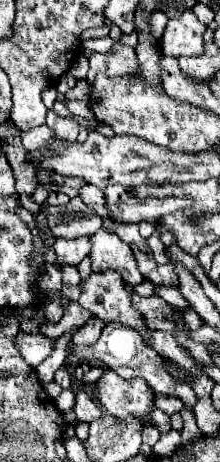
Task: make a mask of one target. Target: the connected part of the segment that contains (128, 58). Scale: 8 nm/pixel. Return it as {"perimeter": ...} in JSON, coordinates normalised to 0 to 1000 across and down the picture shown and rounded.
{"perimeter":[[[514,93],[495,115],[423,115],[405,123],[405,141],[414,141],[395,158],[405,180],[432,171],[450,154],[486,162],[523,162],[523,167],[632,158],[632,132],[614,123],[614,106],[586,97],[550,97],[550,93]]]}

